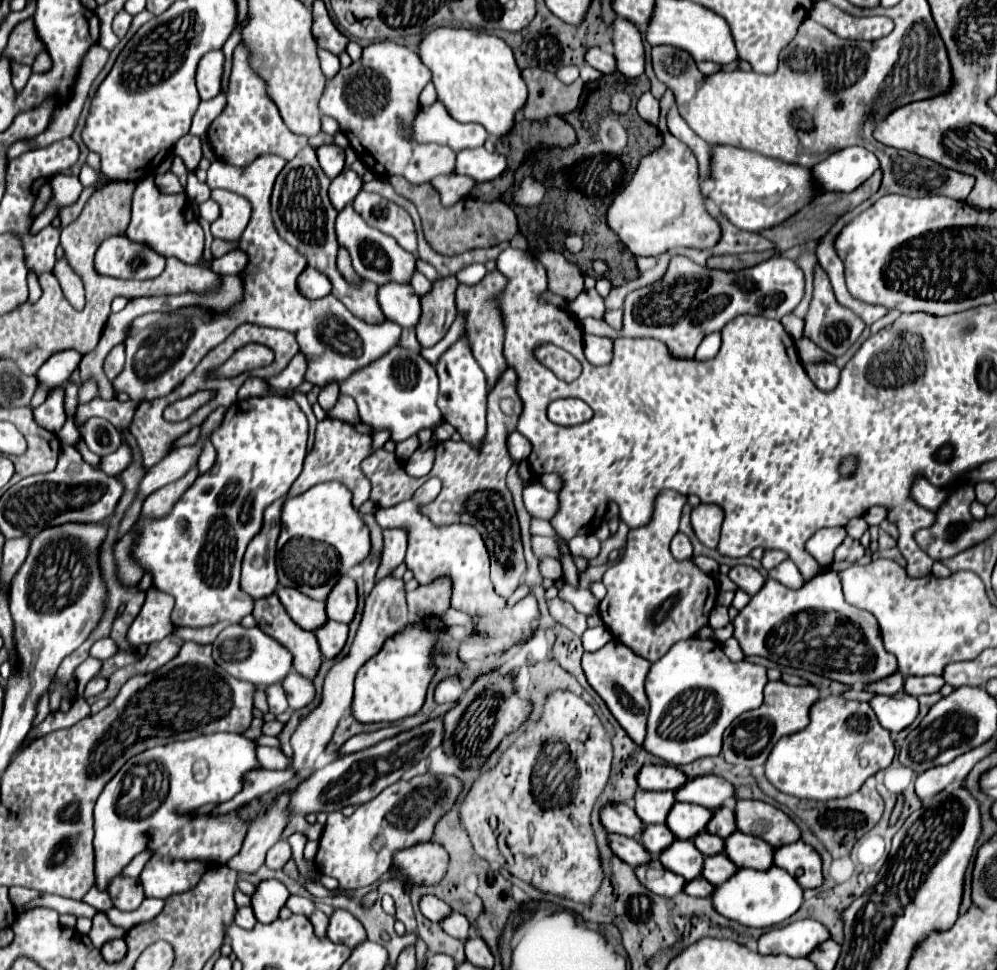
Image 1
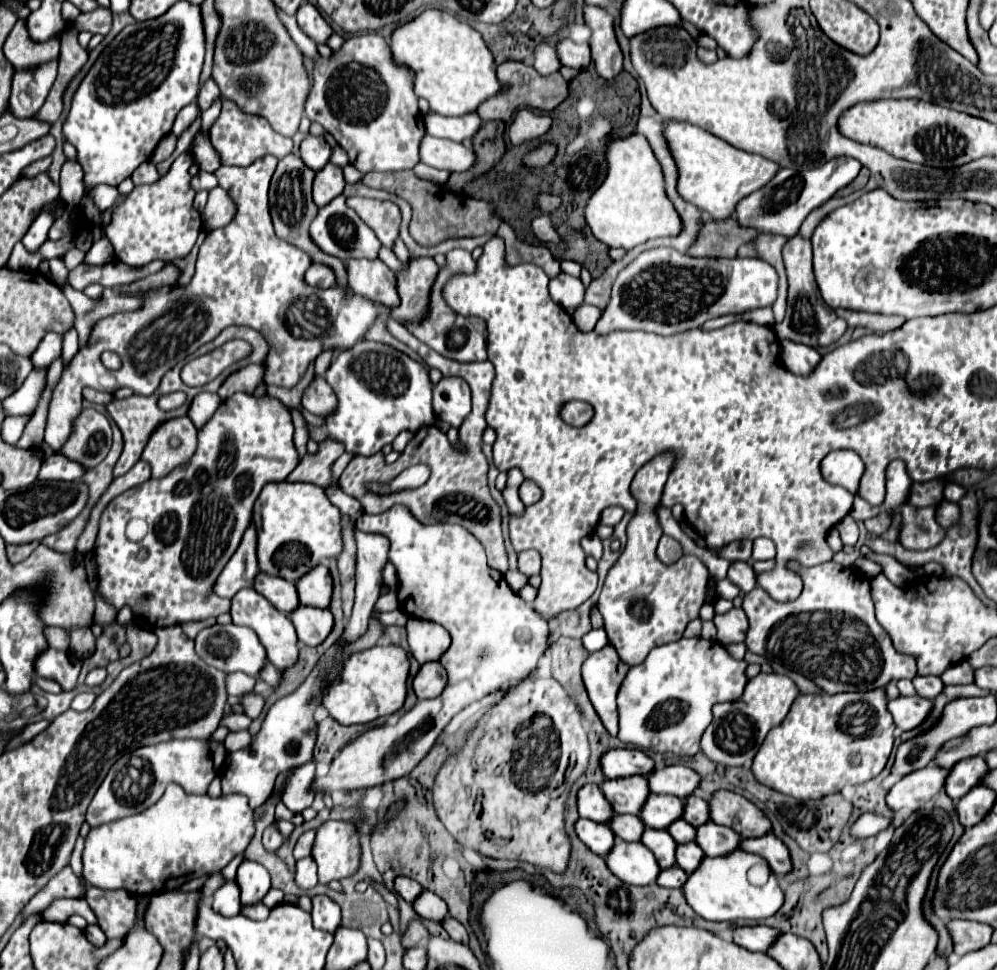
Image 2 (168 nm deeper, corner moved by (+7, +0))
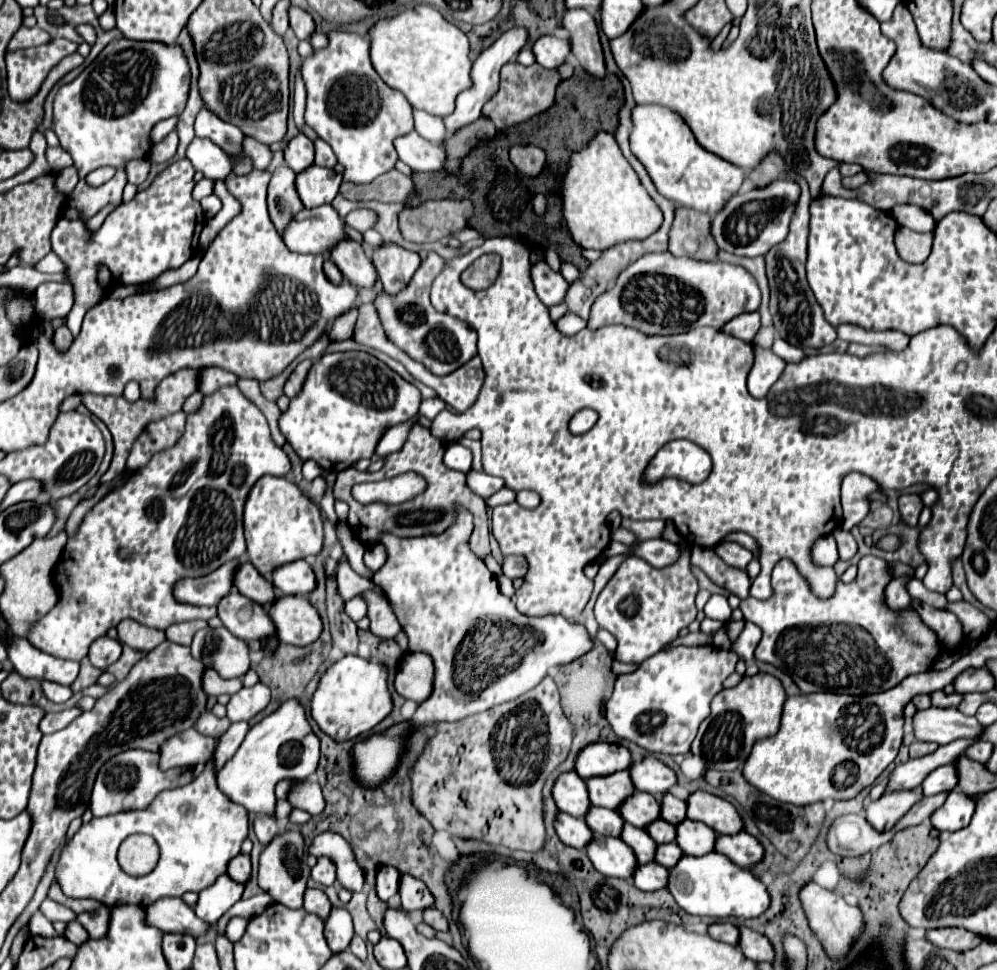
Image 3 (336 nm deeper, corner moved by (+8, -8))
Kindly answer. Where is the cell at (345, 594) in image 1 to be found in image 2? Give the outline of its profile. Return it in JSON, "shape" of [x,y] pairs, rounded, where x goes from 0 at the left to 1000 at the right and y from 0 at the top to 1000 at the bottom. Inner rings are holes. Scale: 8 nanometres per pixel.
{"shape":[[[326,582],[314,585],[296,601],[296,605],[298,605],[300,622],[310,622],[312,626],[326,626],[326,628],[330,626],[334,597]]]}

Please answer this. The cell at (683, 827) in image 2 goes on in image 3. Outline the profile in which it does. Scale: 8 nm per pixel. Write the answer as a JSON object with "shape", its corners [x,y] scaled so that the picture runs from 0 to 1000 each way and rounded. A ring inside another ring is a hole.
{"shape":[[[660,844],[658,848],[654,848],[650,853],[650,859],[654,861],[654,865],[664,871],[664,869],[674,869],[678,865],[678,853],[666,844]]]}

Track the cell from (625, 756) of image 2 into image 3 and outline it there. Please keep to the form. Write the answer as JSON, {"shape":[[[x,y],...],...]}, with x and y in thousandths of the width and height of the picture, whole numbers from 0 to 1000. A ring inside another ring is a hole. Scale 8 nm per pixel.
{"shape":[[[596,766],[582,774],[578,782],[578,797],[584,803],[596,799],[614,799],[614,795],[626,795],[634,789],[632,774],[622,766]]]}

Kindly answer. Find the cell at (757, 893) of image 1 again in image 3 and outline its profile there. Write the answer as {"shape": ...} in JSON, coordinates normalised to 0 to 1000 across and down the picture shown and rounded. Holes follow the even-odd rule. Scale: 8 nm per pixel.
{"shape":[[[720,877],[704,884],[686,881],[686,886],[682,886],[682,890],[672,896],[670,919],[688,941],[700,945],[714,945],[718,949],[724,949],[728,945],[756,947],[772,935],[772,923],[768,912],[750,896],[736,892]]]}

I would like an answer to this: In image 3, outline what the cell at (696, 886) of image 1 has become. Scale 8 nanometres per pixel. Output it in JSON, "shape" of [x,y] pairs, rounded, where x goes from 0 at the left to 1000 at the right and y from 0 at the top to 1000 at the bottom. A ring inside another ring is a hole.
{"shape":[[[662,890],[642,892],[636,900],[636,912],[642,919],[660,919],[670,914],[670,896],[662,894]]]}

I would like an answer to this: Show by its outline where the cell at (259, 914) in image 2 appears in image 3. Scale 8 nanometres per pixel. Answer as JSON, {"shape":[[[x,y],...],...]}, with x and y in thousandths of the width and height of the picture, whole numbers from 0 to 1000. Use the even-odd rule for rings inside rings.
{"shape":[[[233,945],[229,956],[227,956],[227,966],[229,970],[233,972],[239,972],[243,968],[243,964],[247,962],[247,956],[249,956],[249,947],[243,947],[243,945]]]}

